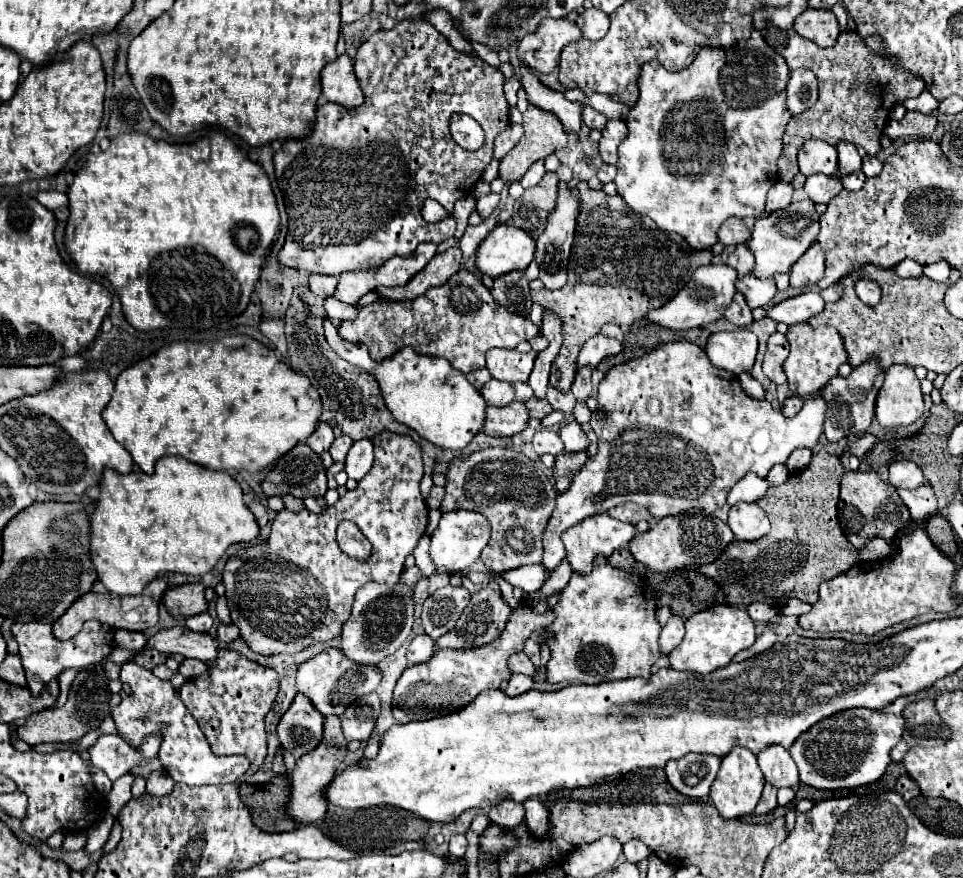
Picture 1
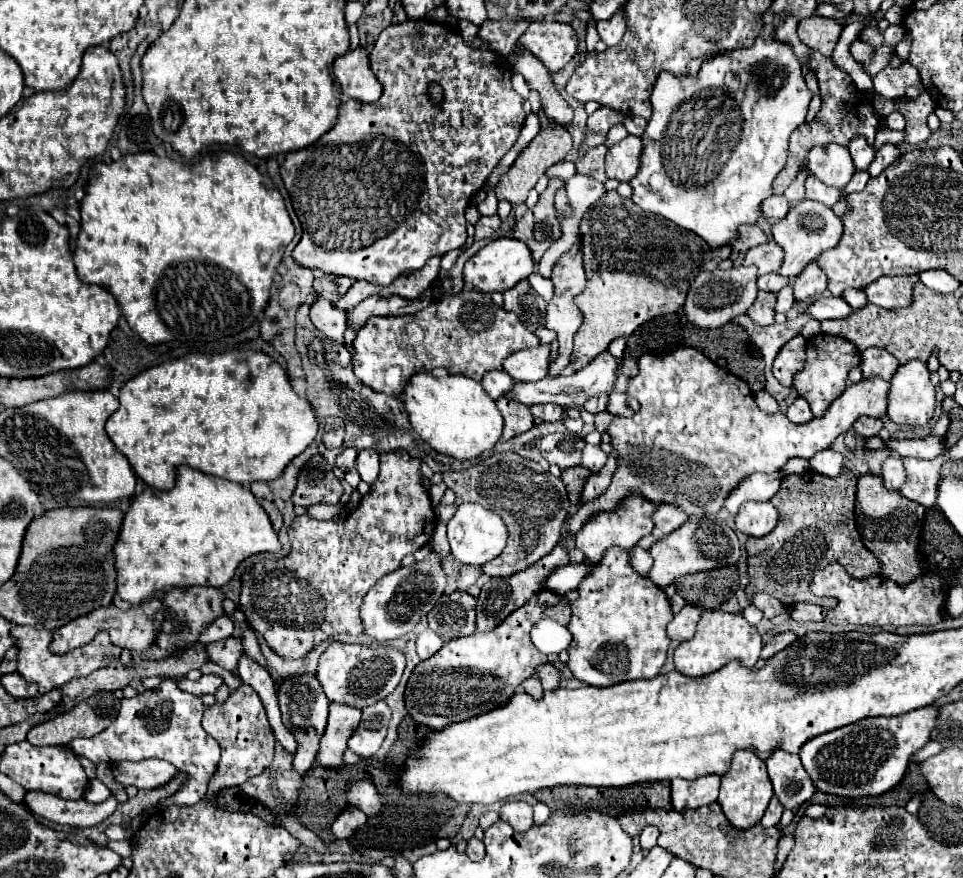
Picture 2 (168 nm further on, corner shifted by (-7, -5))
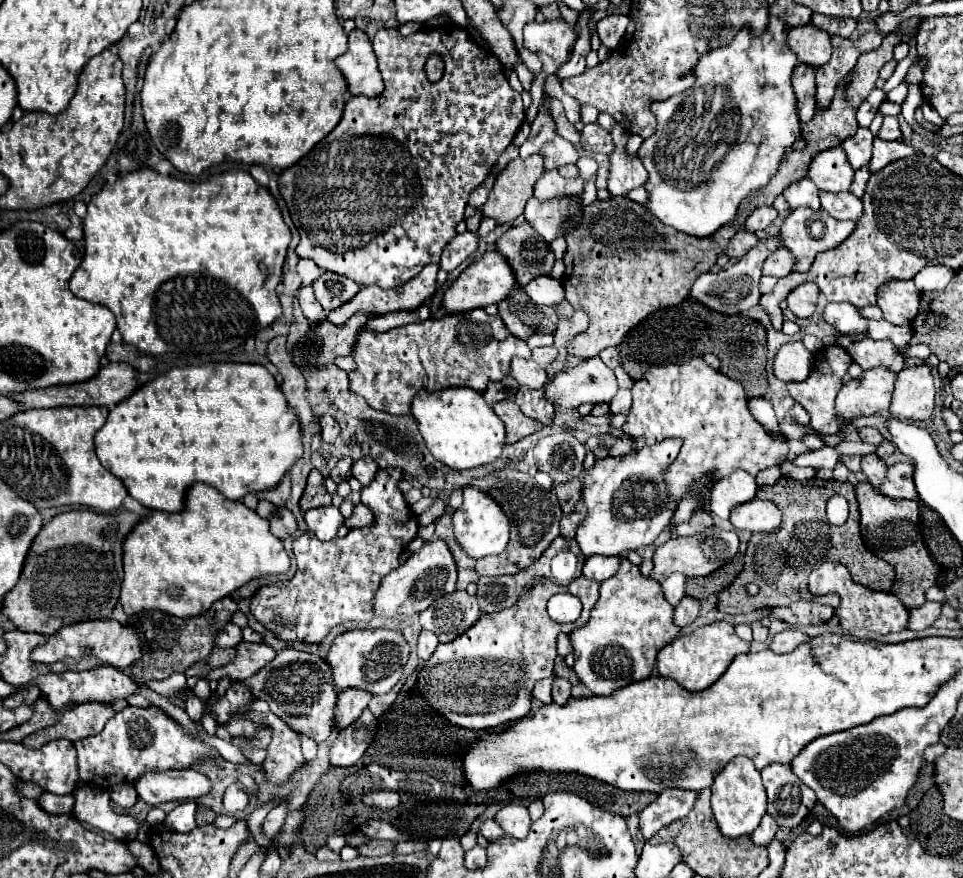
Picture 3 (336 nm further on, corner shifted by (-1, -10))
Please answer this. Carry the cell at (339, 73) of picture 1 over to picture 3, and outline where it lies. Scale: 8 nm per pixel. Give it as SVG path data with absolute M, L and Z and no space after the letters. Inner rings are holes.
M354 28L348 38L348 50L336 58L336 66L348 80L350 94L376 98L378 94L382 94L384 82L378 70L376 54L372 50L372 42L364 34L364 30L358 28Z

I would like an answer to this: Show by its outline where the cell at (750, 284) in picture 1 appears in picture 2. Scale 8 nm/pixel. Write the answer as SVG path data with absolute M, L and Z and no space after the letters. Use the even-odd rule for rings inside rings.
M770 273L770 275L762 275L762 277L758 277L756 285L758 285L758 289L760 289L760 291L778 293L782 287L786 287L786 285L788 285L788 279L786 279L786 277L782 277L782 275L778 275L778 273Z

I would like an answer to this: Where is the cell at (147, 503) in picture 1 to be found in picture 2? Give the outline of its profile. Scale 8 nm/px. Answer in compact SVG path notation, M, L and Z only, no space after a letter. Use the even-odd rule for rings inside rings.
M180 465L176 469L176 483L170 491L146 487L140 495L134 495L130 501L130 509L124 515L124 523L114 545L118 595L132 605L140 605L154 591L160 591L164 587L222 587L234 577L234 569L242 559L254 553L278 549L278 535L274 533L266 511L258 505L256 497L248 487Z

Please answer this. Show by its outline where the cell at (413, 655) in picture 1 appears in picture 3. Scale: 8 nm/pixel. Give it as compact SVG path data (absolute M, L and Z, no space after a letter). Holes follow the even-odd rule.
M422 632L420 636L418 636L418 656L422 658L422 660L428 660L430 656L432 656L432 652L436 650L436 646L438 646L438 638L432 634L432 632Z

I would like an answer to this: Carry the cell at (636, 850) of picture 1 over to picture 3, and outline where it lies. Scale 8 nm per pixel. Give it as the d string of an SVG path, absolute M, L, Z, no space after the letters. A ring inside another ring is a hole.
M668 788L664 790L652 804L648 804L640 812L640 830L642 836L648 840L654 836L662 826L684 818L694 802L696 802L696 792L692 790L680 790L680 788Z

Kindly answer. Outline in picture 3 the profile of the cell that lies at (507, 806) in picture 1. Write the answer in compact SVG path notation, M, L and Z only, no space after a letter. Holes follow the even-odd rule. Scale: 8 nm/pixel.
M522 804L504 806L504 808L494 816L494 820L504 828L504 832L506 832L508 836L514 836L514 838L526 838L526 836L528 836L530 816L528 816L526 806L522 806Z

